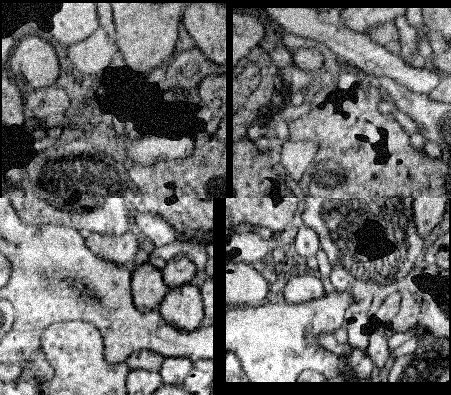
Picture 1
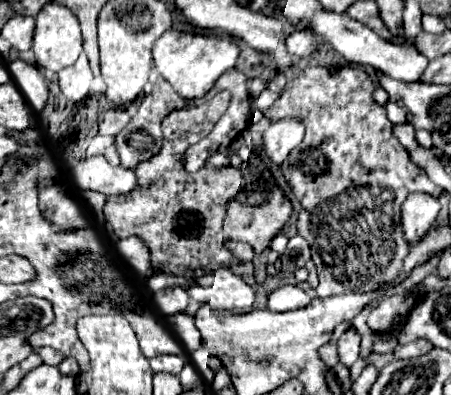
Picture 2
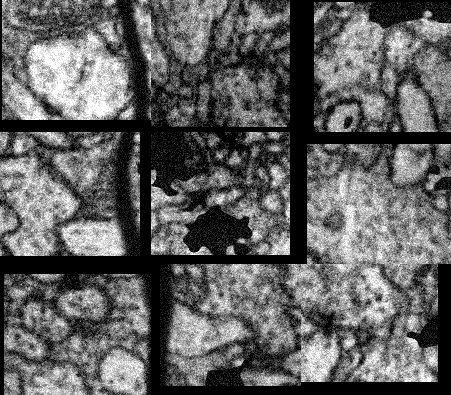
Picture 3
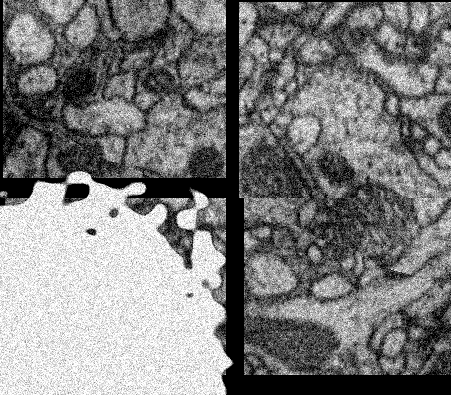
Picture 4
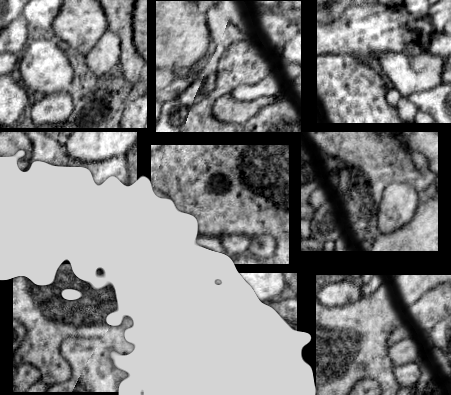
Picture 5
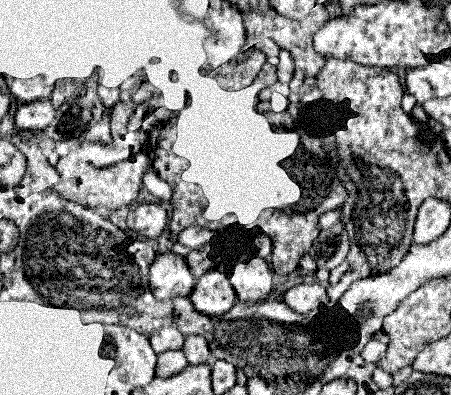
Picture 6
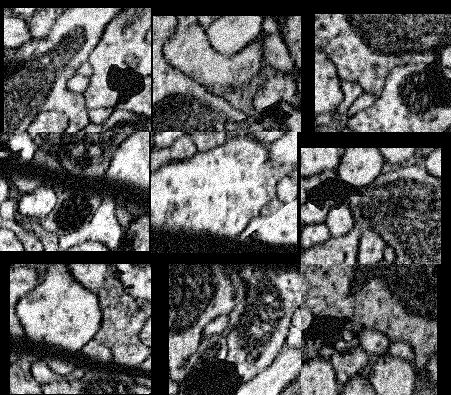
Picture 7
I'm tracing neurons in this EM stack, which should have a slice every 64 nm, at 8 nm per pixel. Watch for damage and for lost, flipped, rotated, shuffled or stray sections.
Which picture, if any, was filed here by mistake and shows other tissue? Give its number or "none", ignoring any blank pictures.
3

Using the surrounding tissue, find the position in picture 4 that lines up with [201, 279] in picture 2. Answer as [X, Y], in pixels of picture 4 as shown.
[253, 231]

